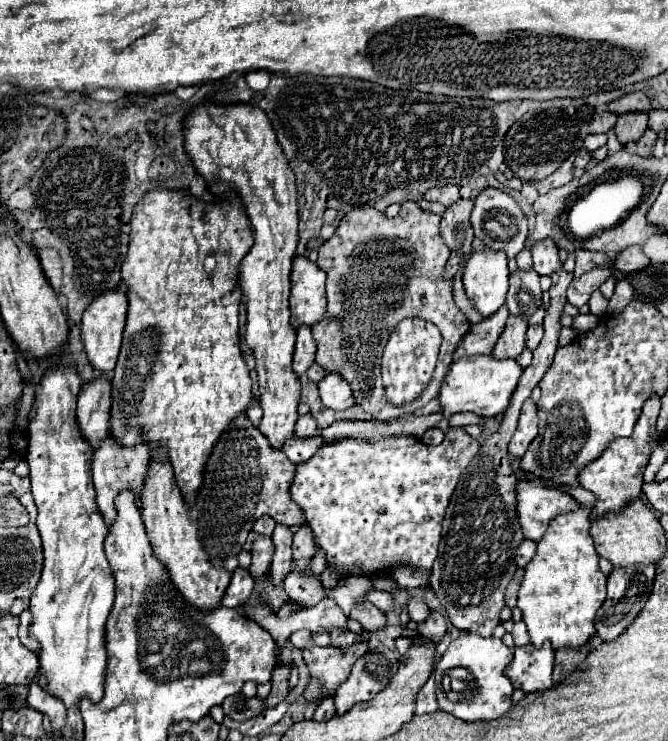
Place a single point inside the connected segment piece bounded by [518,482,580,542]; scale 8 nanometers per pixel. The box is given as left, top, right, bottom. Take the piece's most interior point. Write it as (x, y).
(537, 505)

